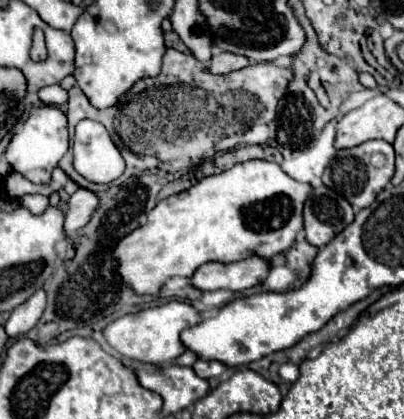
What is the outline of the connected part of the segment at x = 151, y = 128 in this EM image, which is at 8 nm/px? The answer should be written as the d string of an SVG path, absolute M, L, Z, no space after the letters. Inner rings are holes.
M257 63L257 65L249 65L249 67L245 67L245 69L239 69L237 73L231 73L231 75L221 75L221 79L219 77L213 77L213 83L209 83L209 85L215 85L215 89L203 89L203 87L191 87L191 85L159 85L159 87L149 87L149 89L145 89L145 91L141 91L135 99L131 97L131 99L125 99L123 103L121 103L121 107L119 105L115 105L115 107L109 107L109 109L95 109L91 103L89 103L89 99L81 93L81 89L77 87L77 85L73 85L71 87L71 91L69 91L69 111L67 111L67 119L69 119L69 135L73 135L73 127L81 121L81 119L93 119L93 121L101 121L105 127L107 127L107 131L109 131L109 135L111 135L111 139L115 141L115 145L119 147L119 151L123 153L123 157L125 157L125 161L127 161L127 169L125 169L125 173L115 181L115 185L119 185L121 181L125 181L125 179L129 179L129 177L133 177L133 175L141 175L145 169L151 169L151 167L159 167L159 169L165 169L165 171L179 171L179 169L187 169L187 167L195 167L197 163L201 163L201 161L206 159L212 159L216 153L215 143L217 141L221 141L221 139L225 139L225 137L229 137L229 135L233 135L233 133L239 133L239 131L245 131L253 121L257 121L257 119L263 119L263 121L271 121L271 119L275 119L275 115L277 115L277 103L279 103L279 99L287 93L287 83L293 79L293 71L289 69L289 67L279 67L279 65L273 65L273 63Z

